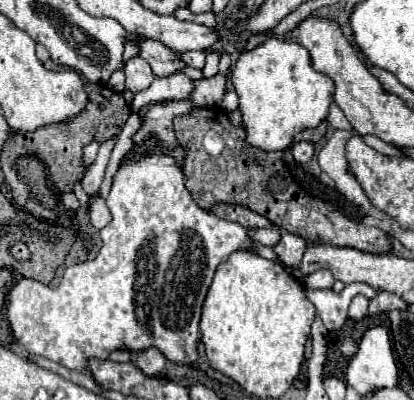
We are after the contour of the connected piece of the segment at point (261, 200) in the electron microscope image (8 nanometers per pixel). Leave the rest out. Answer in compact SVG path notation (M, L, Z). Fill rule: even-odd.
M193 108L189 114L177 116L175 134L185 150L183 160L183 176L185 186L191 192L197 206L209 210L213 204L229 202L247 206L253 212L269 218L273 224L283 228L285 232L297 234L315 244L333 244L333 246L351 246L363 252L379 254L389 252L391 242L387 234L379 228L369 228L357 224L335 210L329 202L311 198L297 182L291 178L285 162L281 160L281 152L263 152L245 142L245 130L235 128L225 120L227 114L221 114L211 108ZM207 130L217 130L225 140L225 150L221 156L209 156L203 148L203 136Z

